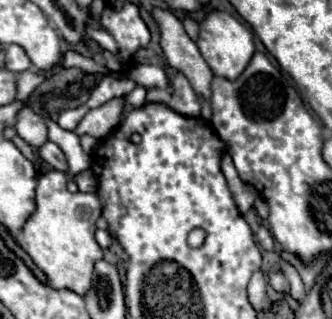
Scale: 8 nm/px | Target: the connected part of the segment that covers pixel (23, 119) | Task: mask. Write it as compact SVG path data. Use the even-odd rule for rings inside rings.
M24 107L18 113L18 123L16 123L16 131L18 135L32 147L40 147L40 143L48 141L48 129L44 119L32 109L32 107Z

